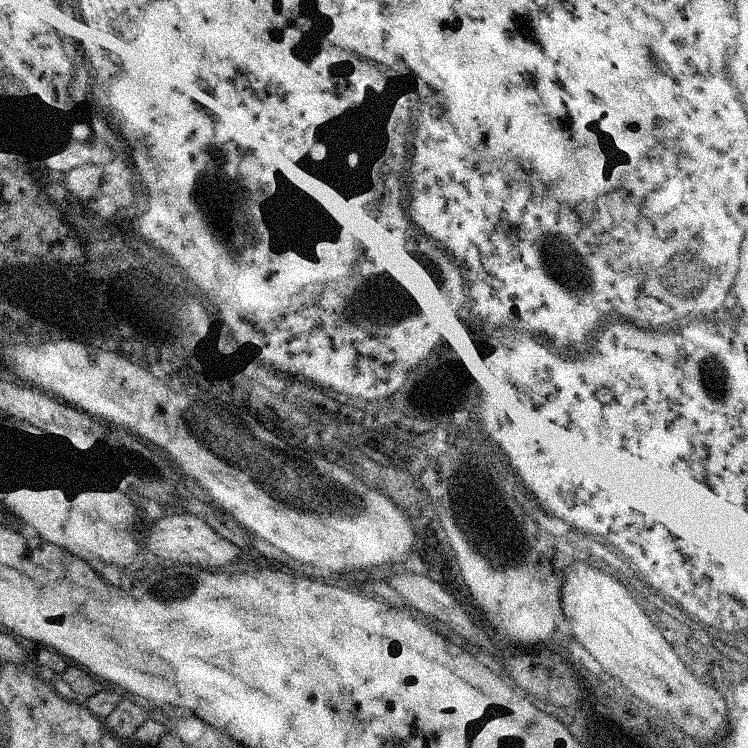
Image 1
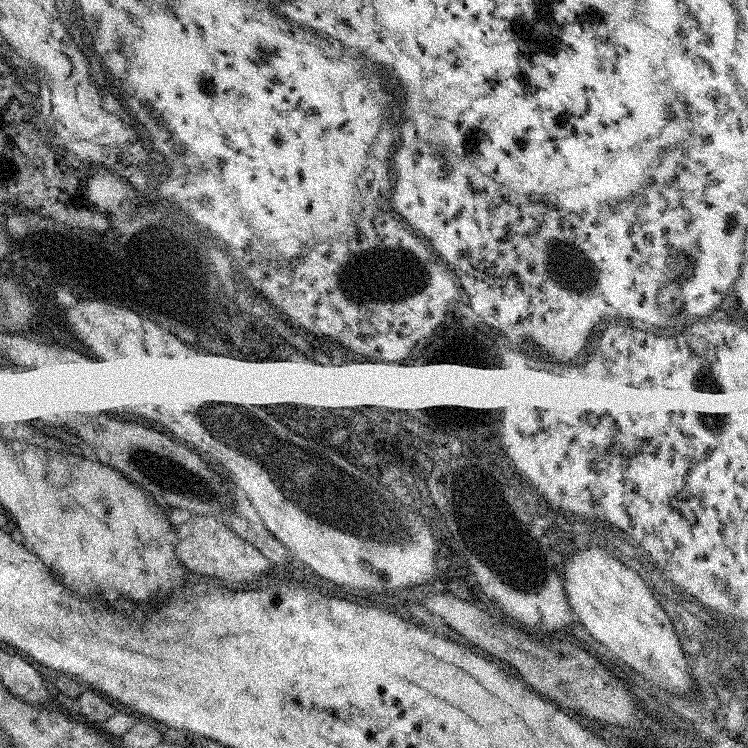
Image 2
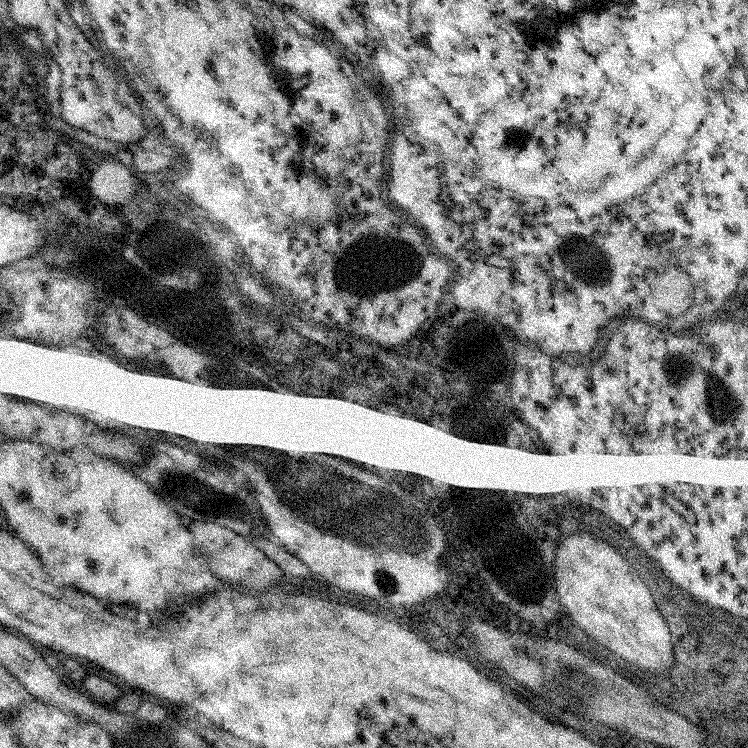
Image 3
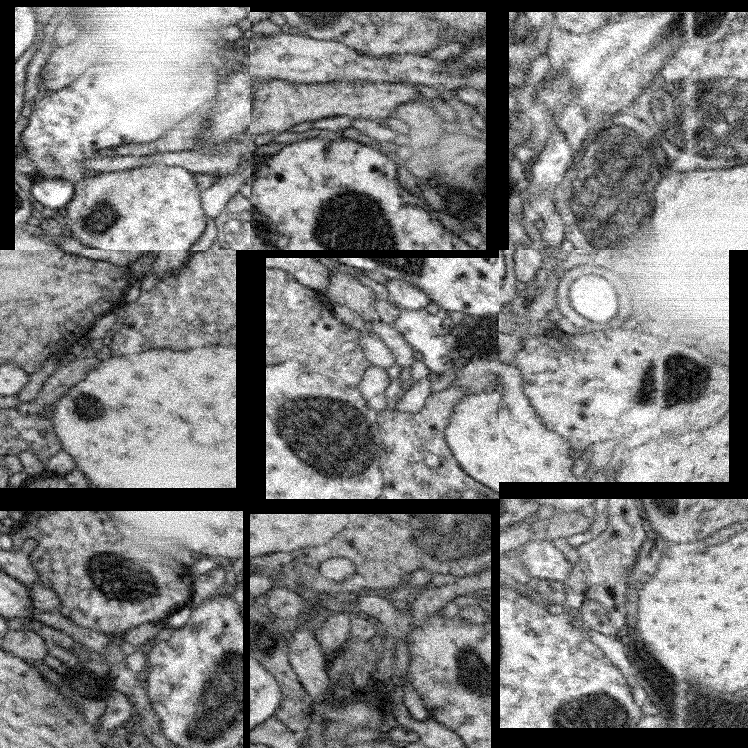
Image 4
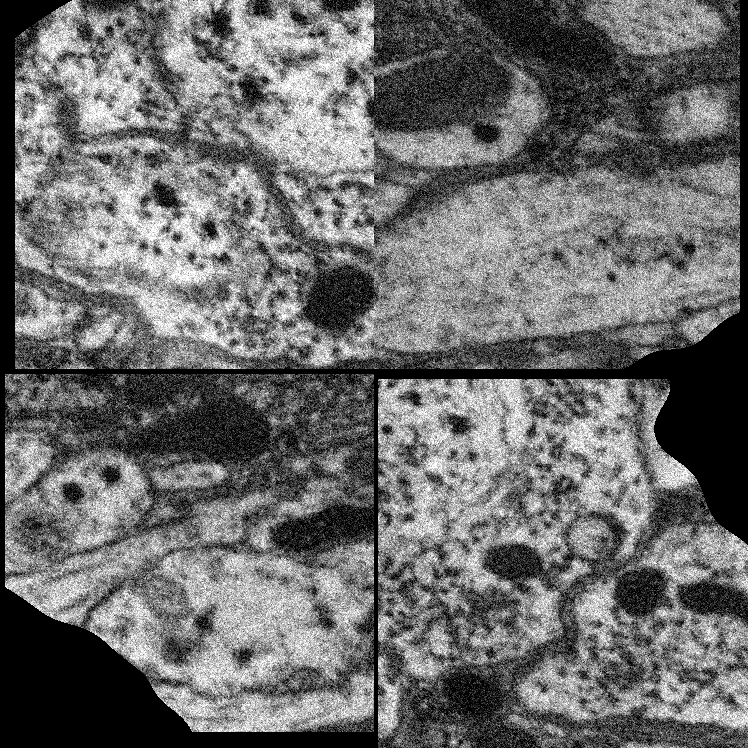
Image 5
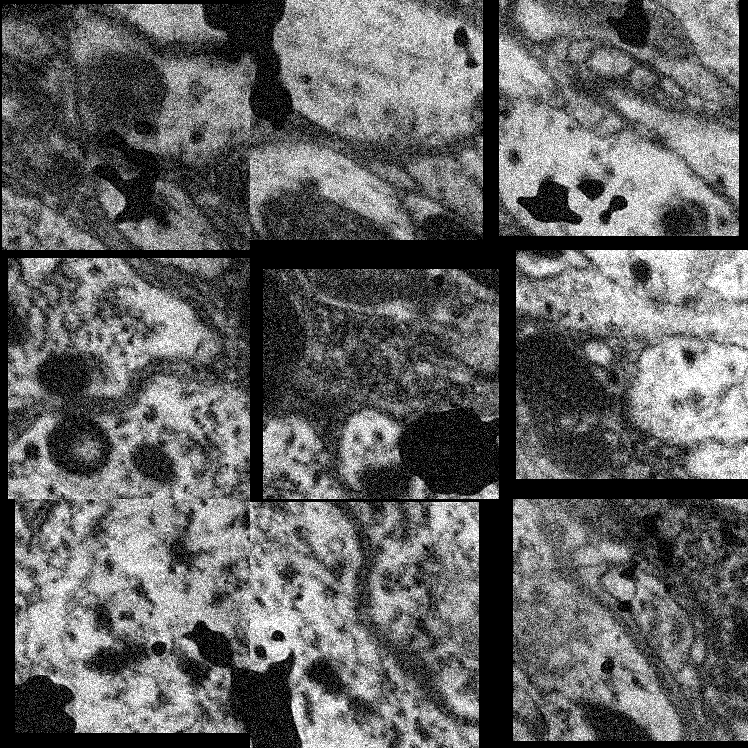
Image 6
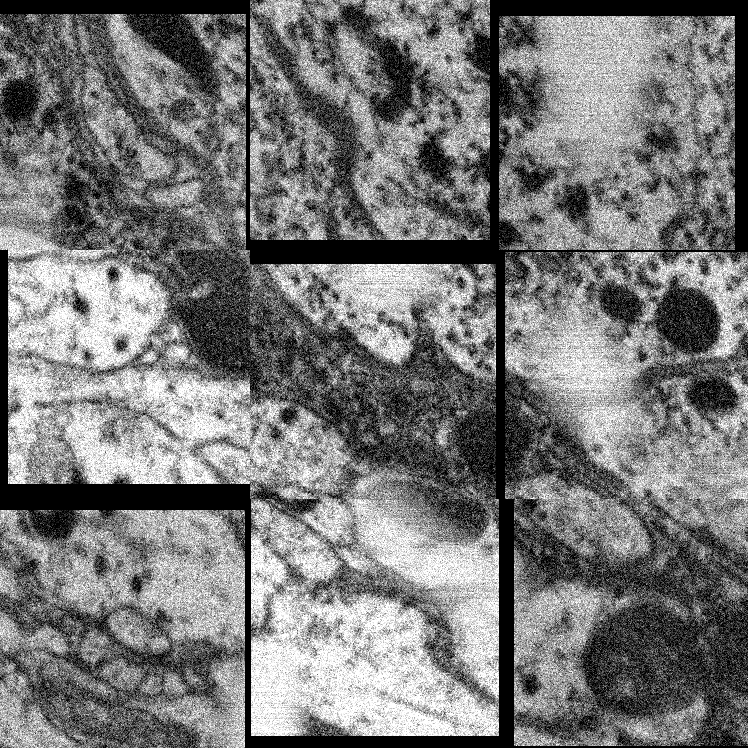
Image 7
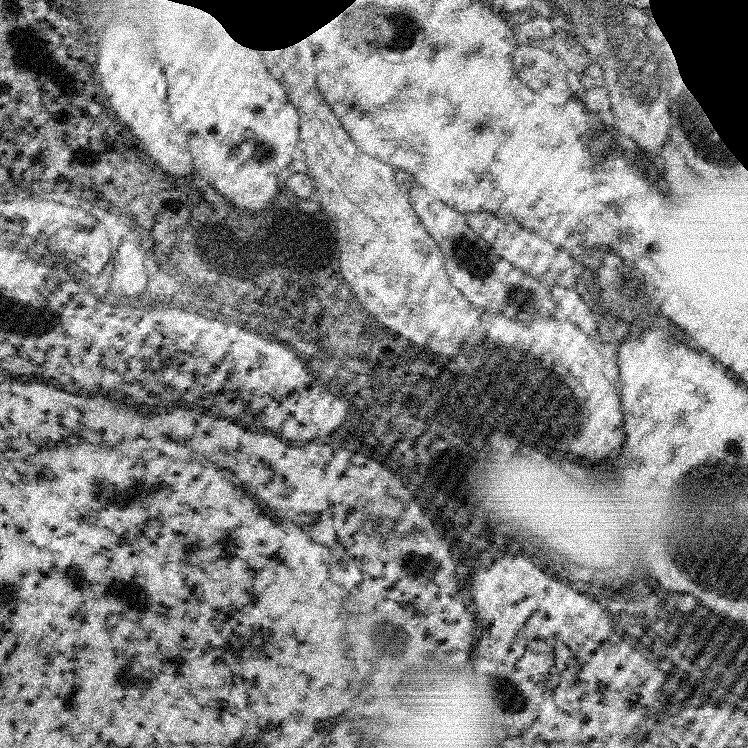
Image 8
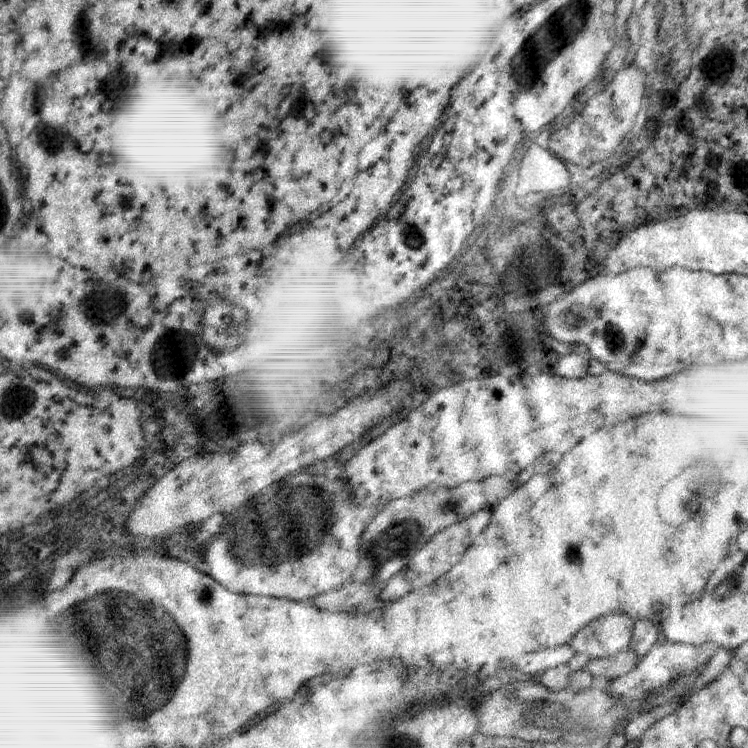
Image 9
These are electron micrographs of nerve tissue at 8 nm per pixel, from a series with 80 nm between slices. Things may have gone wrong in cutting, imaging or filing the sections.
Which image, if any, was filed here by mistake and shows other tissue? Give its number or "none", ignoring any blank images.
4

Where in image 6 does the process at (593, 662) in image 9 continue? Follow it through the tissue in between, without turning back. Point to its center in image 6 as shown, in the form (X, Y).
(612, 64)

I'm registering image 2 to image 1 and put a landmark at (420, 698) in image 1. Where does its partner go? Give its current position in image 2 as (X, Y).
(436, 702)

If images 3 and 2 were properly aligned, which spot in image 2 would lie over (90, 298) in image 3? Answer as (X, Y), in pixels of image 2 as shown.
(88, 299)

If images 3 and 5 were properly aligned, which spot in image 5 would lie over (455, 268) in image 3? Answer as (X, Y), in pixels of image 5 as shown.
(399, 643)

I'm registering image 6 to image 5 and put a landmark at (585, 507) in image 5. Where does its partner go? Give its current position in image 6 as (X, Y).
(75, 477)

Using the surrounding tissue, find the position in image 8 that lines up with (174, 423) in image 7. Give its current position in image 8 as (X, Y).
(368, 157)

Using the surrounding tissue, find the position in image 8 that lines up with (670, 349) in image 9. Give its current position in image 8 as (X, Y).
(255, 100)

